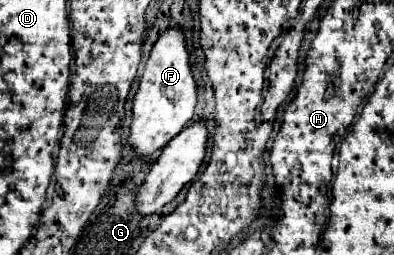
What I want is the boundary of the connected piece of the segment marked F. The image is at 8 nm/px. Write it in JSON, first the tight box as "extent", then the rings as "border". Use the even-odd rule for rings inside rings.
{"extent":[129,26,197,156],"border":[[[169,26],[155,42],[145,72],[139,82],[139,90],[133,98],[133,122],[129,144],[139,156],[149,156],[151,152],[167,146],[167,142],[177,136],[187,122],[193,118],[197,104],[197,80],[191,72],[191,54],[187,50],[185,34],[181,26]]]}

